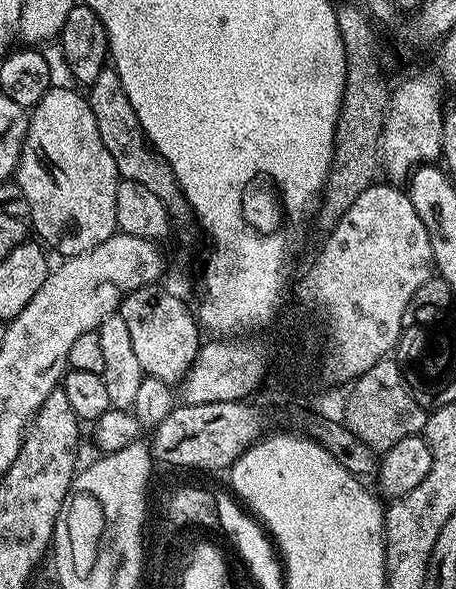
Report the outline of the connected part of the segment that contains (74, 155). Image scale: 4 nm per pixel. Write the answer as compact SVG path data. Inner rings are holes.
M51 86L29 111L30 123L16 171L18 187L28 196L33 233L35 230L62 258L80 256L80 252L104 244L118 230L116 192L120 179L116 160L100 140L89 101L78 93L77 89Z

